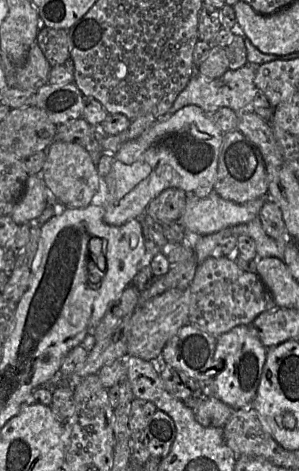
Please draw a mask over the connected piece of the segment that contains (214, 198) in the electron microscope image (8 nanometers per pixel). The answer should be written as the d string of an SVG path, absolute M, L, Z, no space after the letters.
M215 192L205 198L188 195L179 221L186 231L200 235L212 234L258 217L268 198L266 195L244 204L237 204L221 198Z

